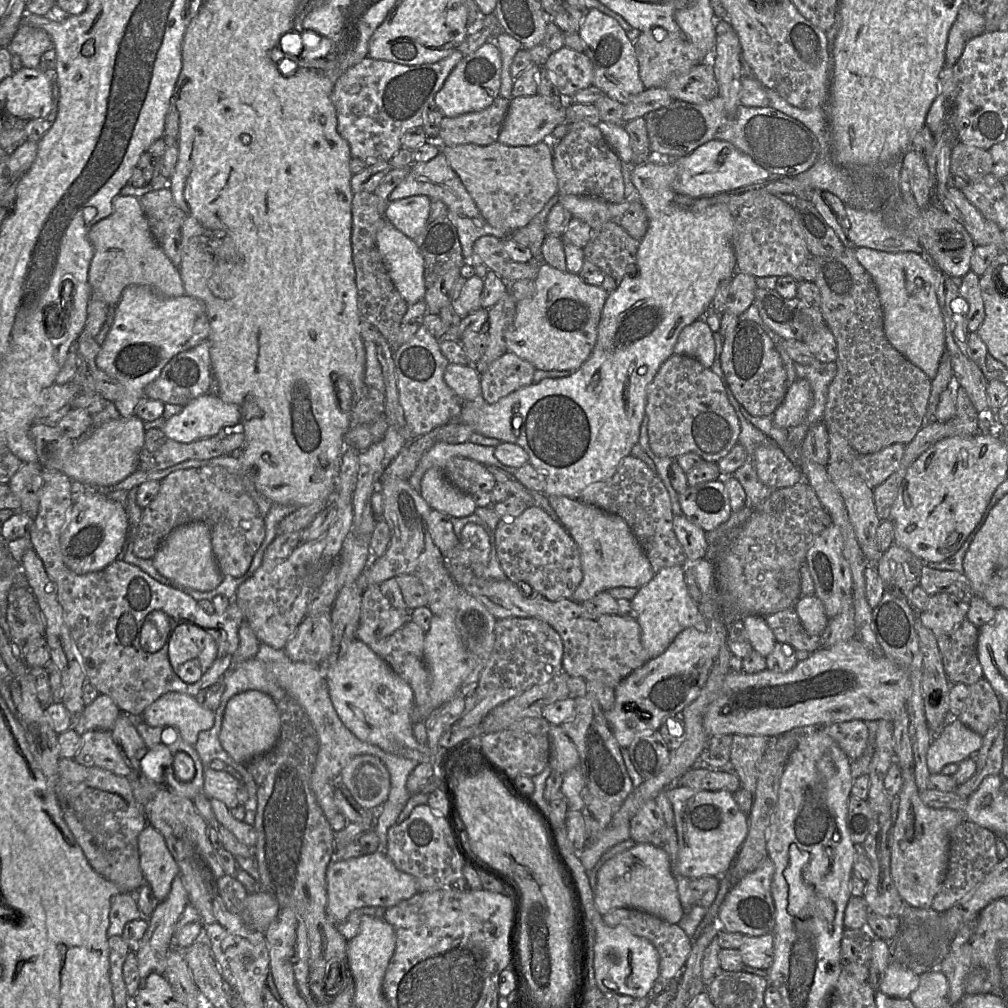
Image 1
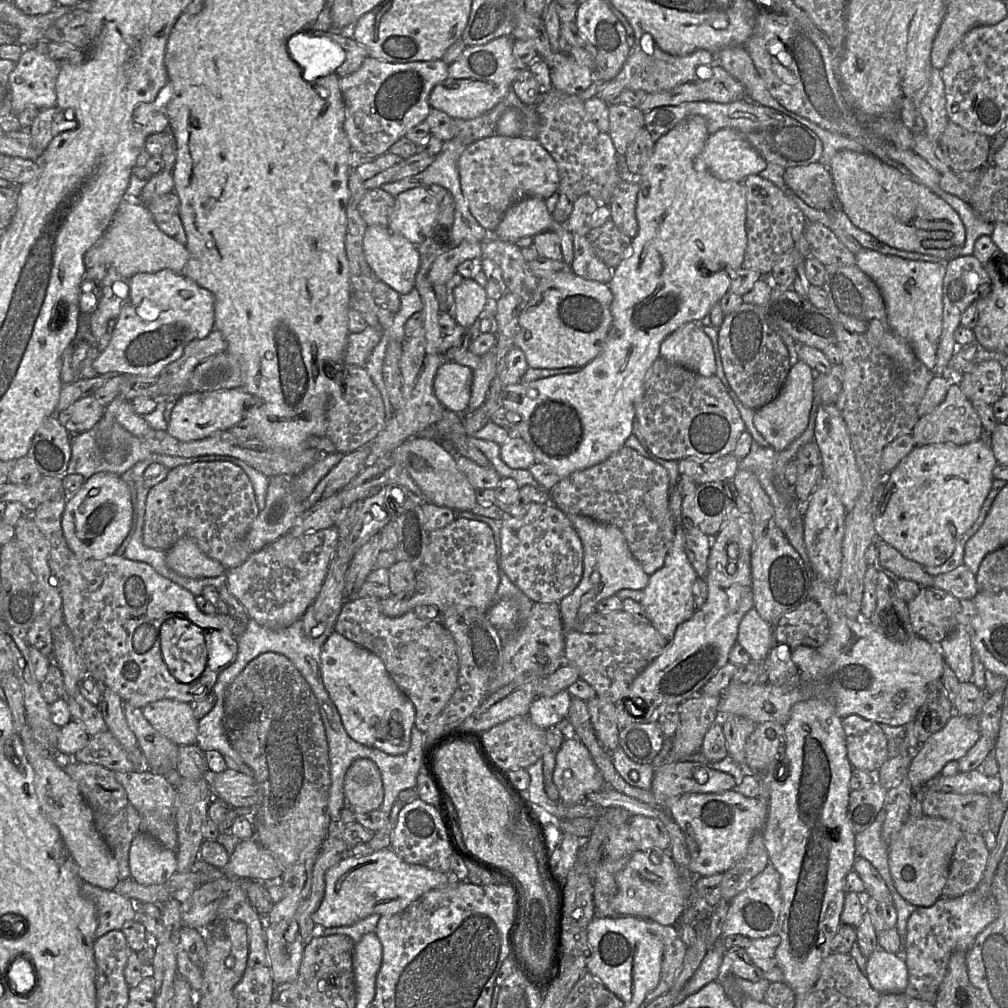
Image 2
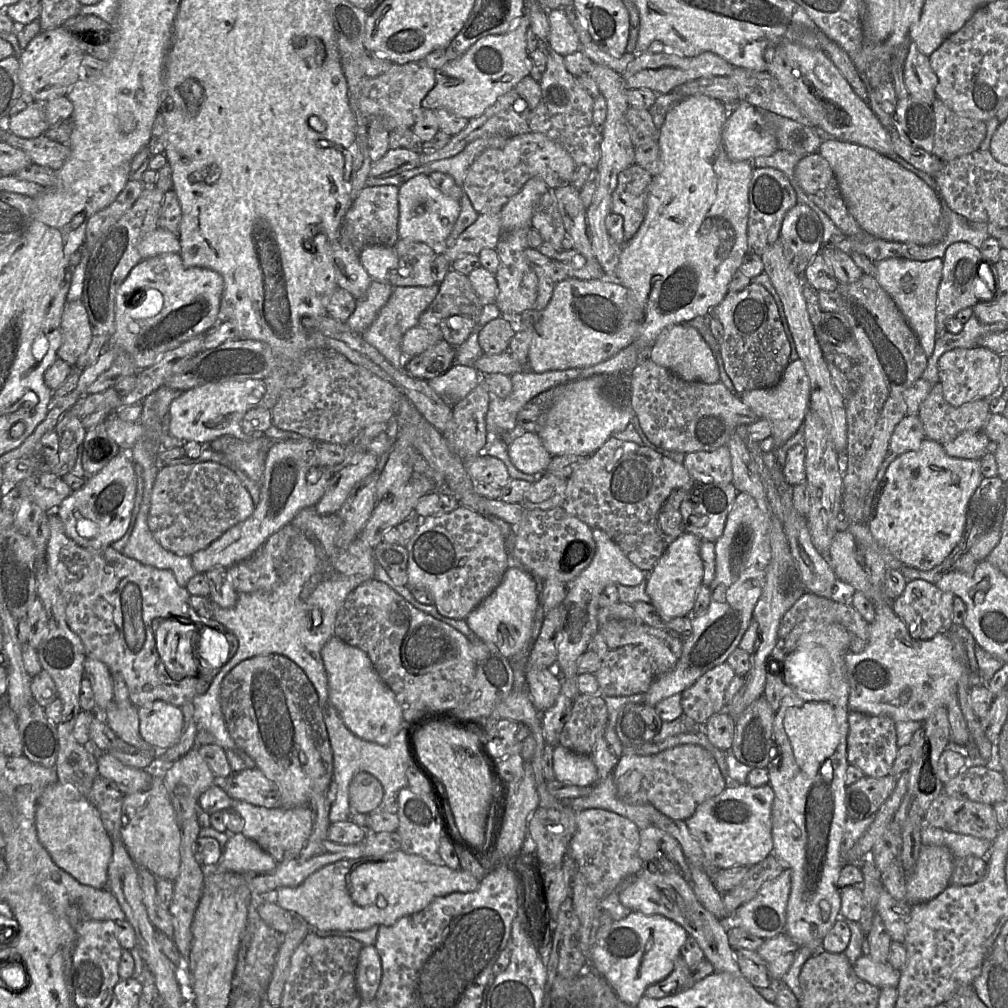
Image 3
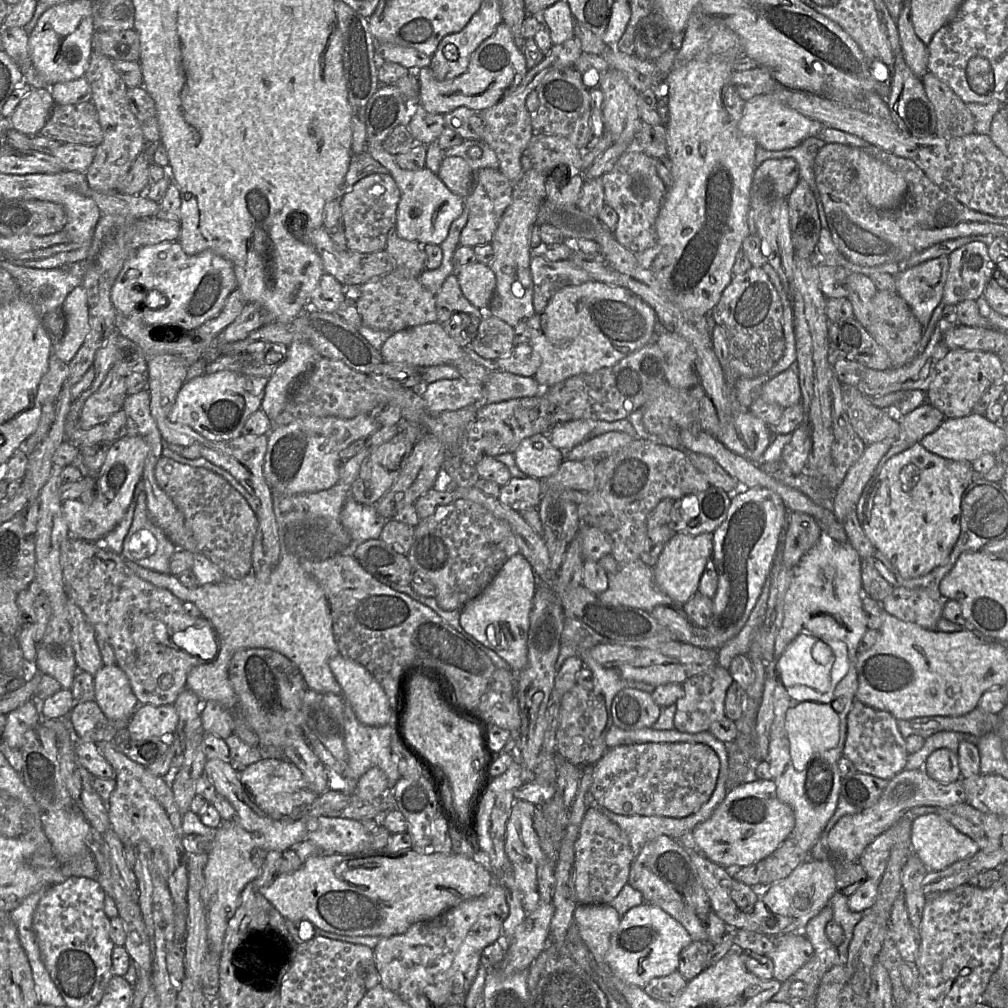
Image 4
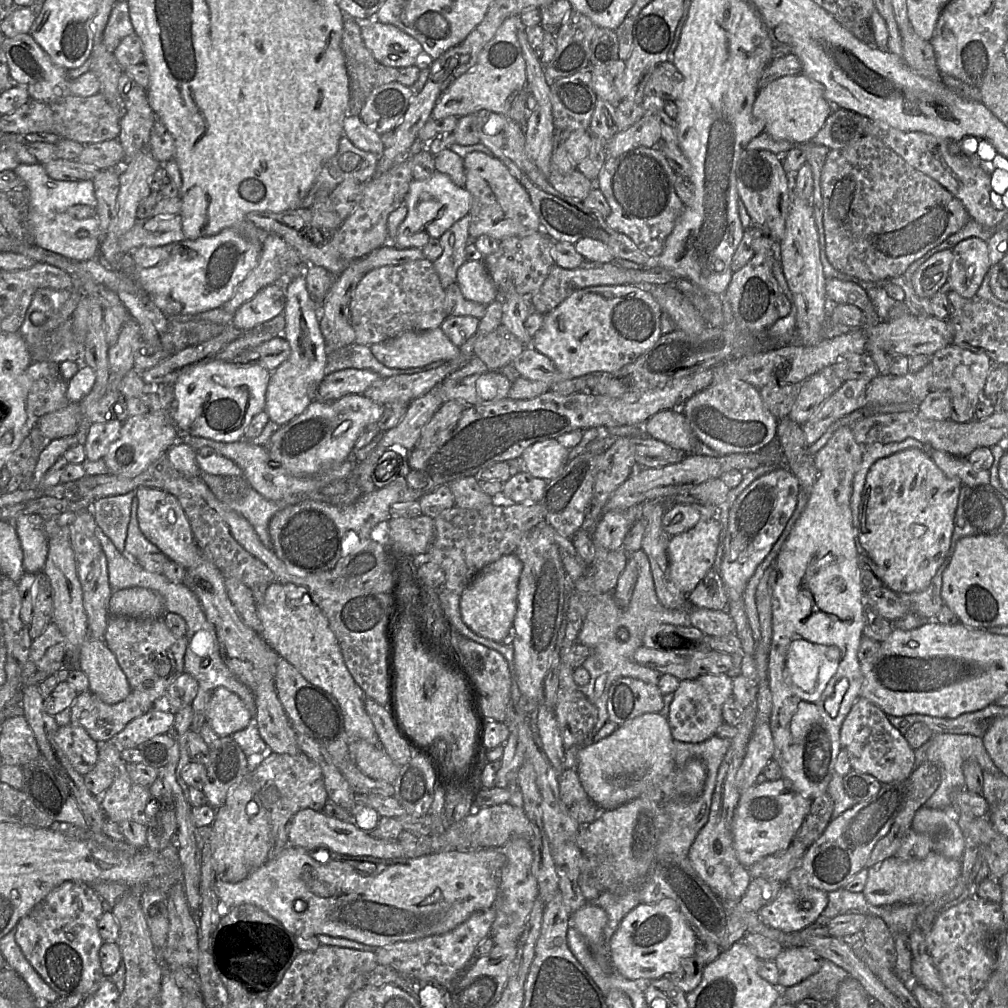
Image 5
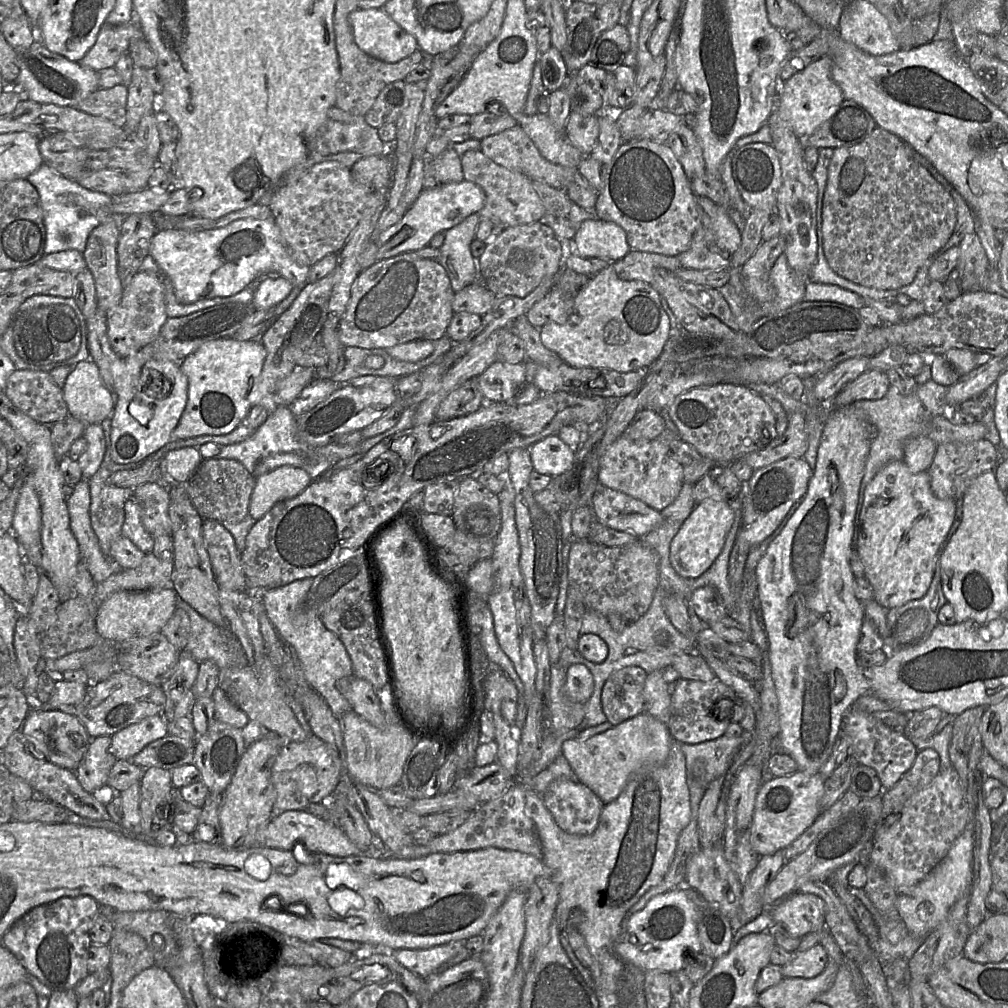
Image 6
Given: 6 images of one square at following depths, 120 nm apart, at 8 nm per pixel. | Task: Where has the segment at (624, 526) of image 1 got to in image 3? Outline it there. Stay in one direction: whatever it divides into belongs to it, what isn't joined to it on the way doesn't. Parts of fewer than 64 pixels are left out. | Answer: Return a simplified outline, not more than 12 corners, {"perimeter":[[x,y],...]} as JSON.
{"perimeter":[[601,529],[595,555],[567,584],[556,670],[574,678],[598,631],[607,585],[647,580]]}

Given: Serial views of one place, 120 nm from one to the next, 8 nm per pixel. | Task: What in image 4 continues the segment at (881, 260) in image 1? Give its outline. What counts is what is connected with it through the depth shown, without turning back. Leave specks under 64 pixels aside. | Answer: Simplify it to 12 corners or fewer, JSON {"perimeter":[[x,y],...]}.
{"perimeter":[[948,256],[895,276],[923,328],[941,302]]}

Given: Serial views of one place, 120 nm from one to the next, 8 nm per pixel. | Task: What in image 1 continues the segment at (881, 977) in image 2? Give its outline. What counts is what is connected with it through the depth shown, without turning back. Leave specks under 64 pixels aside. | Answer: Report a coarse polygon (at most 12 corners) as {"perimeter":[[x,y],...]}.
{"perimeter":[[892,959],[878,991],[907,999],[919,975]]}

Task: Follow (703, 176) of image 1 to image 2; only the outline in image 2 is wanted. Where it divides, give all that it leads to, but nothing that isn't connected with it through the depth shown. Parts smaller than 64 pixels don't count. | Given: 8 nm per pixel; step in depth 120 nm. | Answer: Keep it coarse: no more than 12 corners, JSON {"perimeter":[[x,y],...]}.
{"perimeter":[[731,128],[708,137],[700,160],[722,181],[767,166]]}

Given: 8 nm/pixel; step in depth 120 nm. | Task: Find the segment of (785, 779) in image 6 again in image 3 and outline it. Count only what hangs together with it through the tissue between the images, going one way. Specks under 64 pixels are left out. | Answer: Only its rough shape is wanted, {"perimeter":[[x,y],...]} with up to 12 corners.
{"perimeter":[[730,784],[685,822],[717,869],[773,854],[769,784]]}

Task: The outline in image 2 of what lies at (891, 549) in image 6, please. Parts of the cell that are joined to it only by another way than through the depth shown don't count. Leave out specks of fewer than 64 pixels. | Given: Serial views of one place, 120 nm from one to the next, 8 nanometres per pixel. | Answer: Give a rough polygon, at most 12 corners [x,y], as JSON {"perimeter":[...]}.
{"perimeter":[[981,439],[916,446],[886,475],[877,537],[939,566],[997,464]]}

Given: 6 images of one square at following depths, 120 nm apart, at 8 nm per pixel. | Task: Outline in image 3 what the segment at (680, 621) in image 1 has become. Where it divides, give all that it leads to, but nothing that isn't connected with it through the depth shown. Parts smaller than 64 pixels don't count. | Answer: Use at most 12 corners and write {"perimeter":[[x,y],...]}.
{"perimeter":[[683,532],[647,575],[664,618],[691,615],[704,567]]}

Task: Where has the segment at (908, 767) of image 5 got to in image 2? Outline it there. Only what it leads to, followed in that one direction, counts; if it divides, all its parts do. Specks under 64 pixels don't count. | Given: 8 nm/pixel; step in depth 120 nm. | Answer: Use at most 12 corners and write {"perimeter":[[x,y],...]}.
{"perimeter":[[842,719],[853,769],[876,775],[889,758],[878,723]]}

